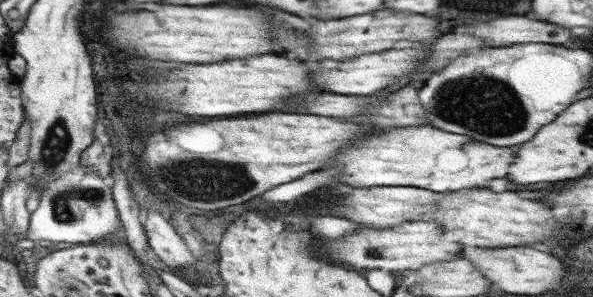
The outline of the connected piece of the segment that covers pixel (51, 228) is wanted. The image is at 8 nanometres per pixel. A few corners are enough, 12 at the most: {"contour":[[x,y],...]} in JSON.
{"contour":[[78,165],[41,193],[28,238],[114,239],[112,181]]}

